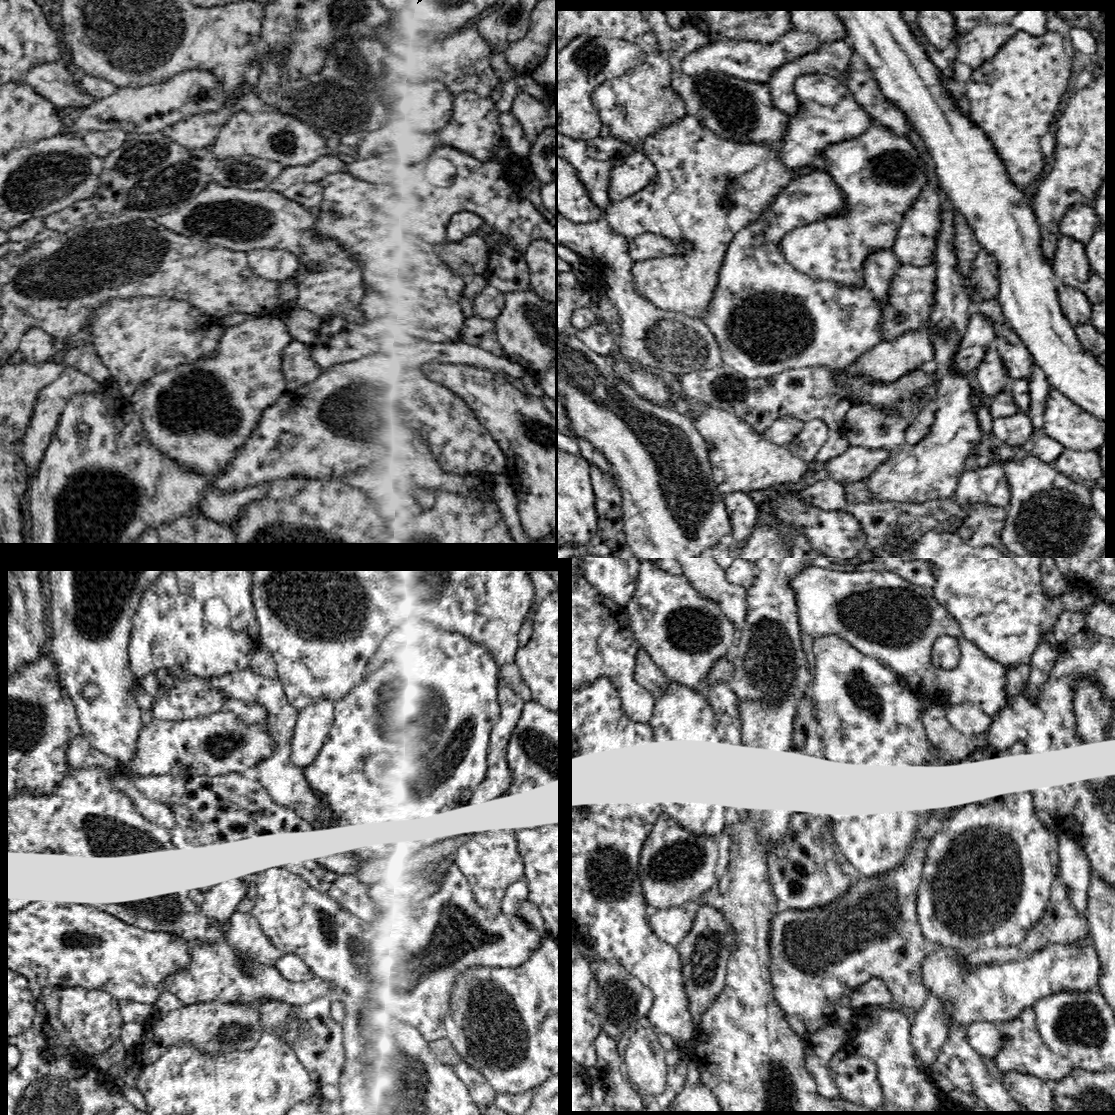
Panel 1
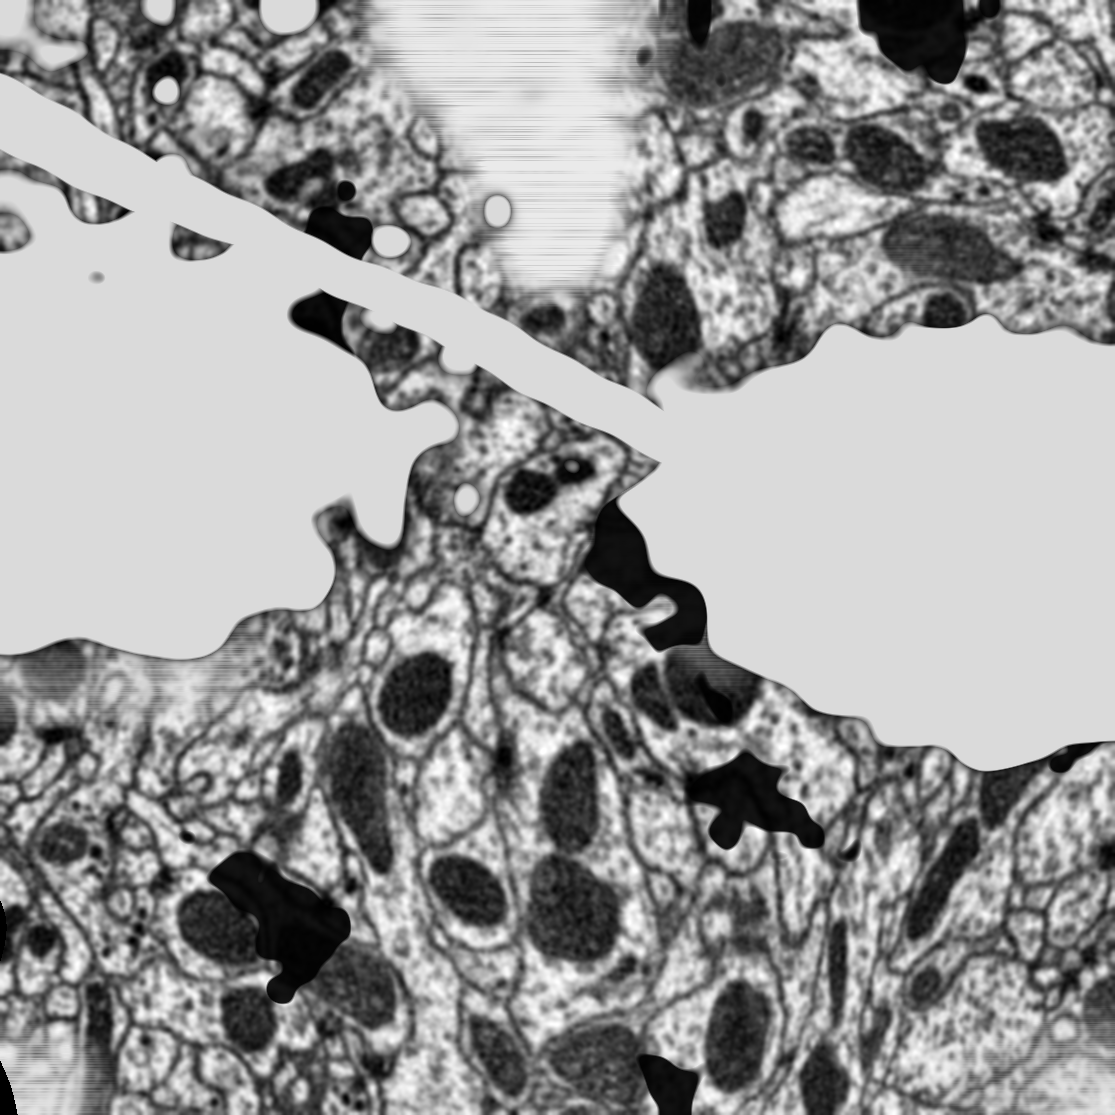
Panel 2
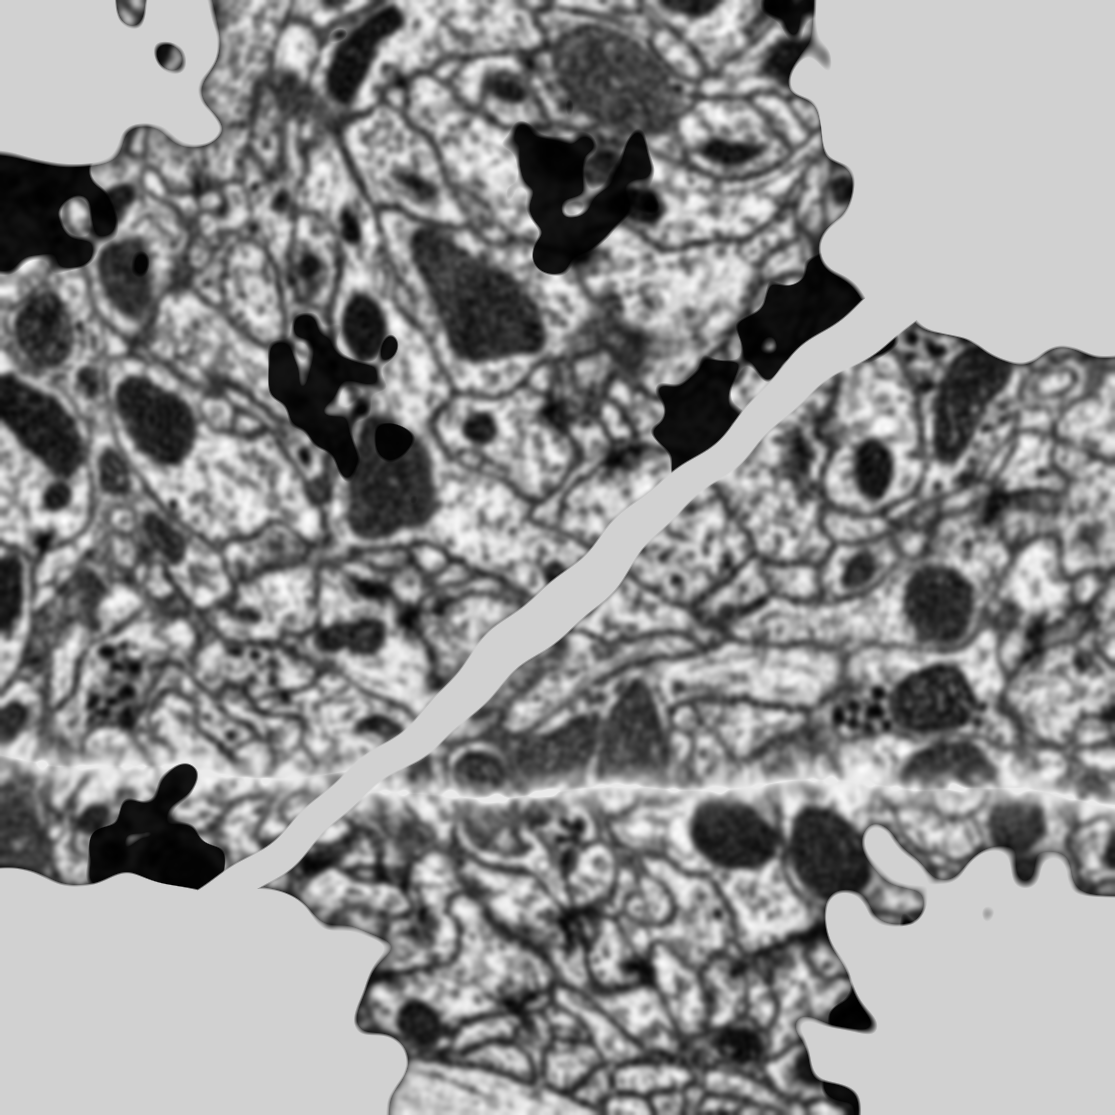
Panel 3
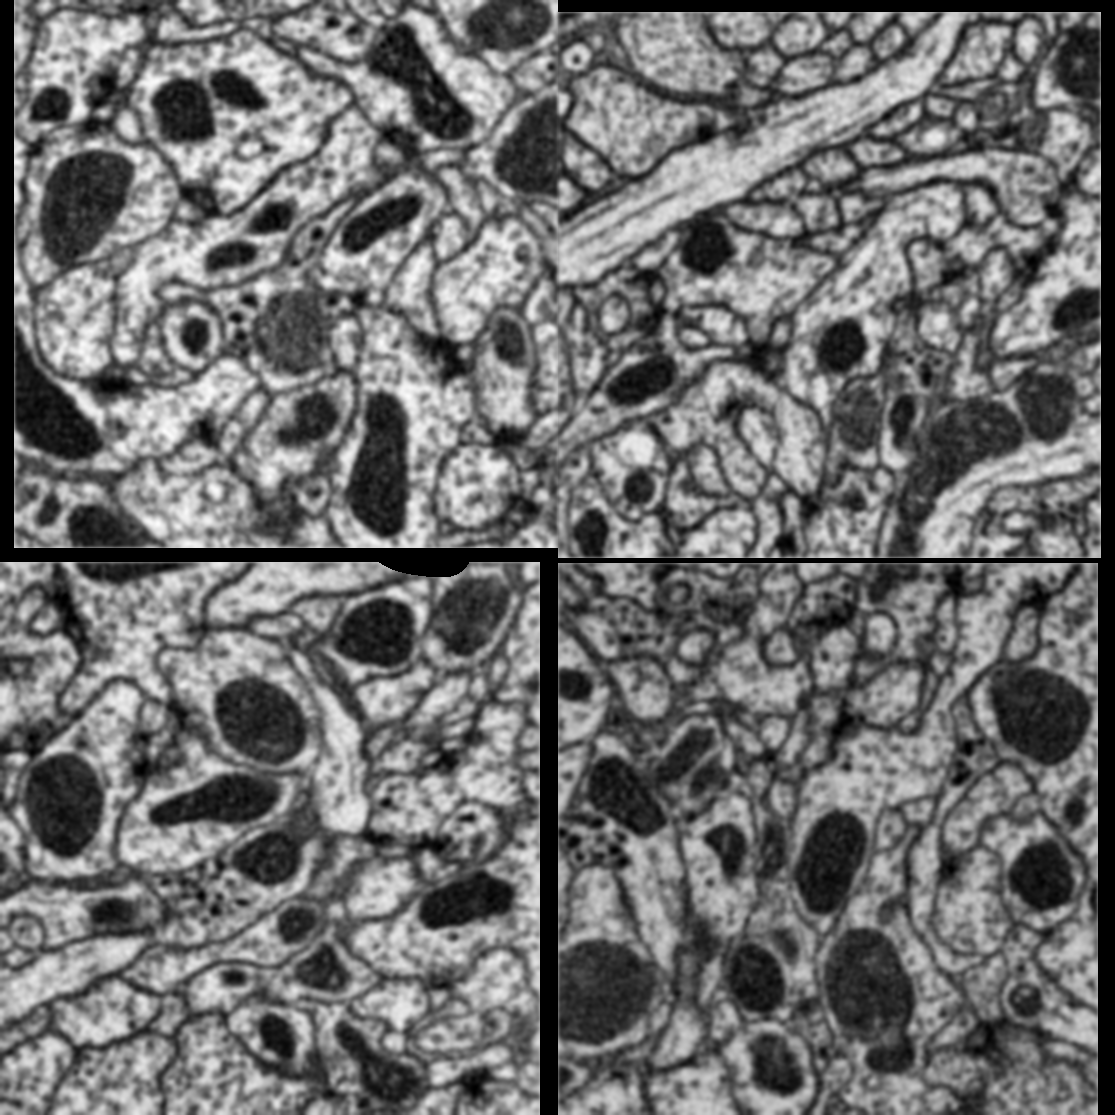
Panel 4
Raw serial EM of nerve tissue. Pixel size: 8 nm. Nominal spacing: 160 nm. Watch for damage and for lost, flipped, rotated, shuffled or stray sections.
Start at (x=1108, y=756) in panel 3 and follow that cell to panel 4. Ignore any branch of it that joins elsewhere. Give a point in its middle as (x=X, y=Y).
(x=438, y=701)

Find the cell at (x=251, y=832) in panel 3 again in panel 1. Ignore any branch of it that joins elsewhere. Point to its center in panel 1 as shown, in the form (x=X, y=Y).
(x=592, y=159)

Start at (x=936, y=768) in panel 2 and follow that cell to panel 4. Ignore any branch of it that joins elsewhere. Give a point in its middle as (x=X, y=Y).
(x=344, y=339)

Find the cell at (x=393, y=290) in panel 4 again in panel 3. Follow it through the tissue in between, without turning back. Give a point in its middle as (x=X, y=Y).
(x=777, y=111)

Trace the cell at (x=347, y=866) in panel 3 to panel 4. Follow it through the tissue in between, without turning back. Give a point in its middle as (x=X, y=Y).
(x=758, y=431)

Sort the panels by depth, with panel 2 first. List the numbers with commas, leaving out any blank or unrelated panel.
2, 1, 4, 3

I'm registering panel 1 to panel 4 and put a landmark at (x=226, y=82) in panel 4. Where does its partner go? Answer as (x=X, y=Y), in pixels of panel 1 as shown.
(x=441, y=760)

